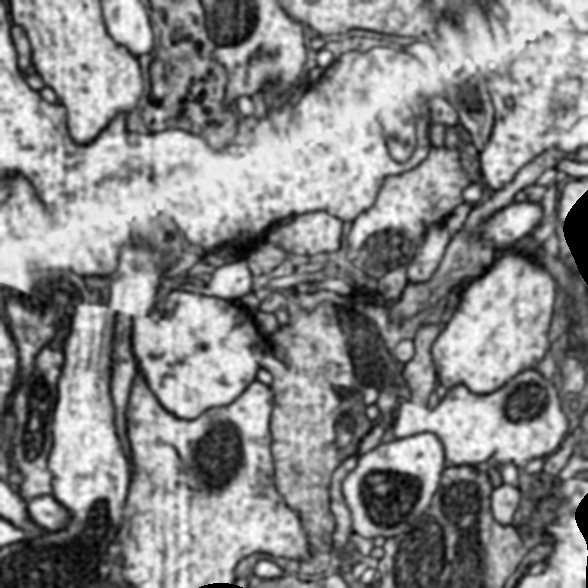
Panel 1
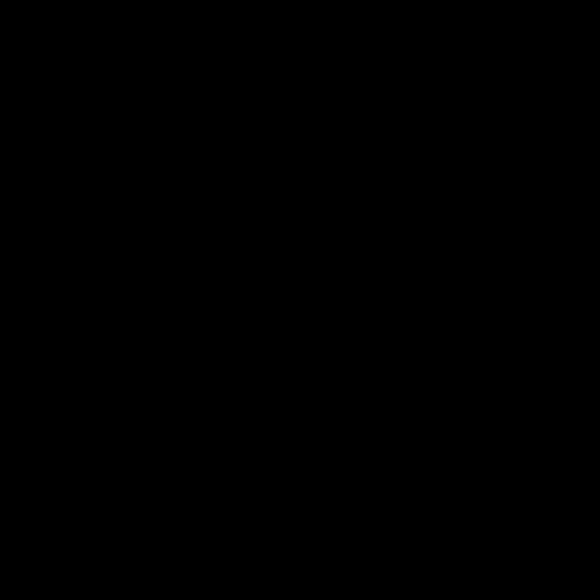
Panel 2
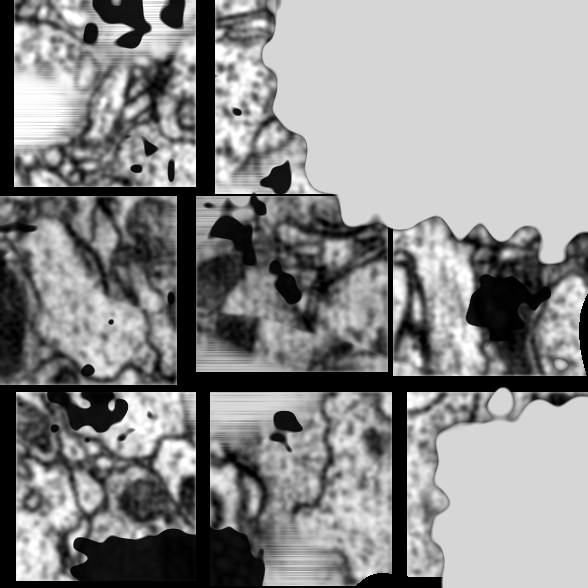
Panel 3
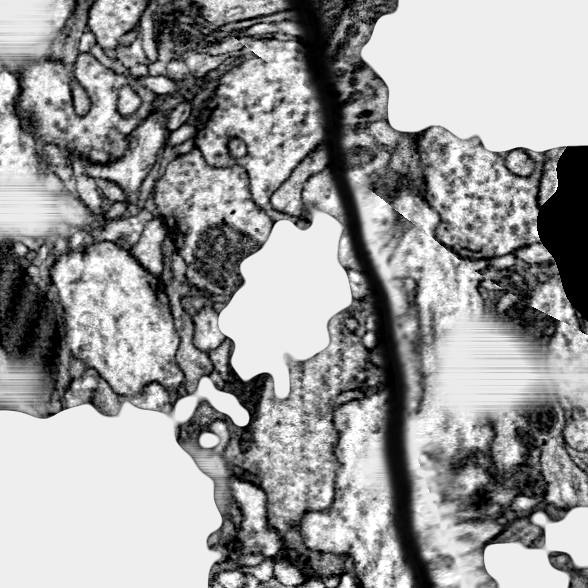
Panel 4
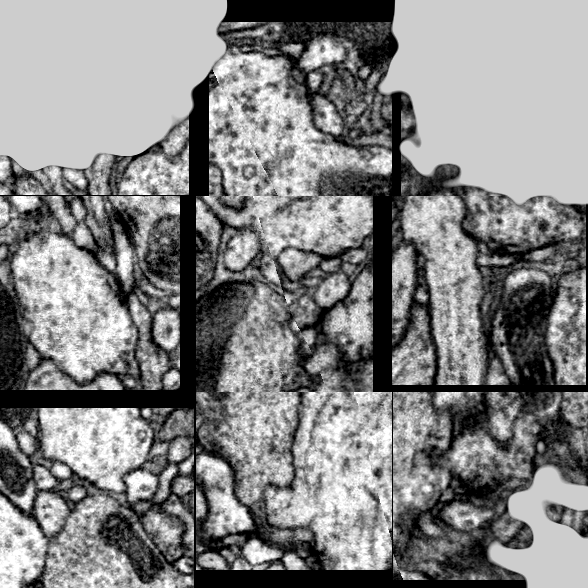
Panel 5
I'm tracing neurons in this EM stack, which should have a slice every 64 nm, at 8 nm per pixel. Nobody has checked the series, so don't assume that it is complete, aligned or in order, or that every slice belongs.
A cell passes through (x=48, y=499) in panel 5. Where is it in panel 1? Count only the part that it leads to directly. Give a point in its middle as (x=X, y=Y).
(x=504, y=501)

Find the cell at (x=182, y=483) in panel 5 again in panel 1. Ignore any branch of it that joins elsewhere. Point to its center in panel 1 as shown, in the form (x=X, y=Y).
(x=523, y=421)

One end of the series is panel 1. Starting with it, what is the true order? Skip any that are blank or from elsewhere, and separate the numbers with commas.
1, 3, 4, 5

